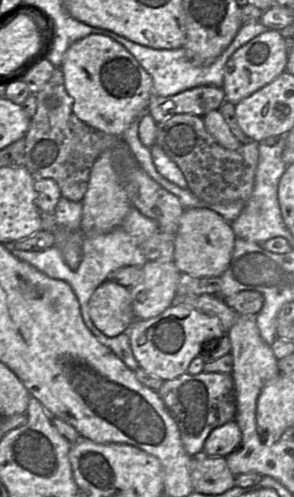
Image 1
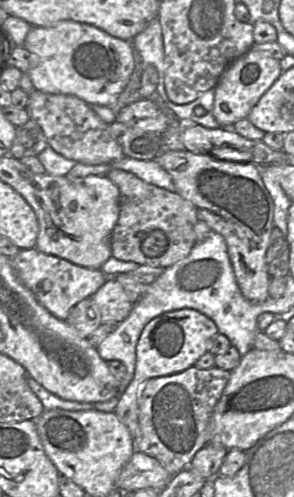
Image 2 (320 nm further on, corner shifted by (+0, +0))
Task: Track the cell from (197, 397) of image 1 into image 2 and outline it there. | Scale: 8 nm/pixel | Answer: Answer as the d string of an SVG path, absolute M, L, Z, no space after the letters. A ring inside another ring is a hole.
M195 366L165 377L156 377L144 383L140 390L139 431L134 439L135 452L157 459L171 476L187 469L195 454L212 441L211 423L216 404L230 379L231 372L217 367L198 369Z

